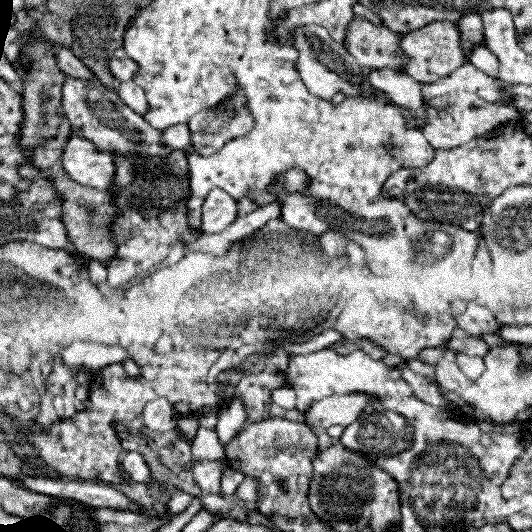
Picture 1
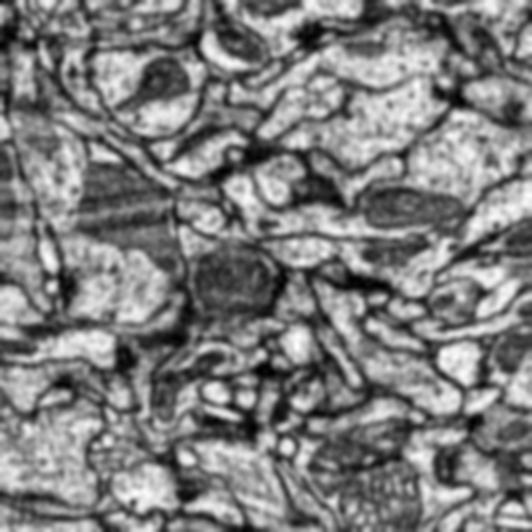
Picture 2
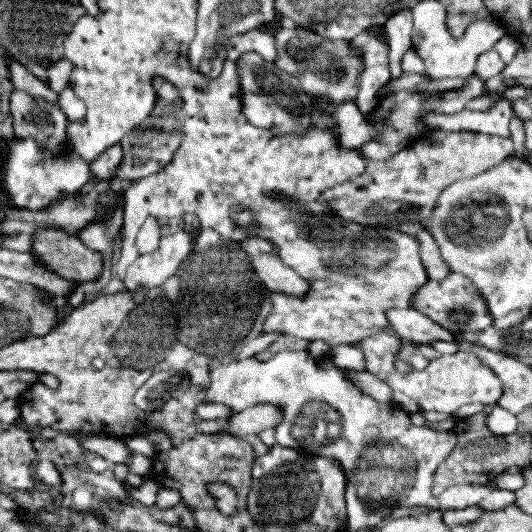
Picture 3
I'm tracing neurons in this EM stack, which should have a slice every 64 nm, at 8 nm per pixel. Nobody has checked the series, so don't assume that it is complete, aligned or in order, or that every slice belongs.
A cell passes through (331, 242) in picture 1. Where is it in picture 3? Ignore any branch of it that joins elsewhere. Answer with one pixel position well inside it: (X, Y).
(253, 246)

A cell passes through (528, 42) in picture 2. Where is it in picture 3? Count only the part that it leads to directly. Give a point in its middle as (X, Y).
(490, 64)

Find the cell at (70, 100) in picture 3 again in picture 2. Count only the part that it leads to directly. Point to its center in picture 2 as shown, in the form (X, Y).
(101, 153)

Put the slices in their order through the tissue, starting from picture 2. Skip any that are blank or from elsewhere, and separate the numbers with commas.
2, 1, 3

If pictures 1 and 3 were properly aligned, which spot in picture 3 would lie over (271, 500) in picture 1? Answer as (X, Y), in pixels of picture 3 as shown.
(213, 514)

